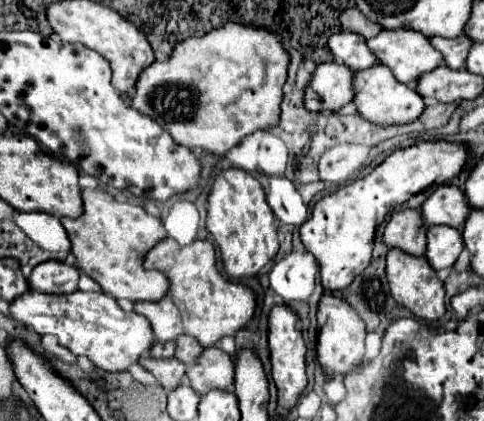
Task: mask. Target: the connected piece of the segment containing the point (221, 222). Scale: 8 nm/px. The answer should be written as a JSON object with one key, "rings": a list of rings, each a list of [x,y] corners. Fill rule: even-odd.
{"rings":[[[224,170],[216,178],[208,196],[206,228],[218,244],[224,272],[232,280],[258,276],[260,270],[276,258],[276,252],[280,248],[278,228],[274,222],[274,214],[266,204],[262,184],[244,170]]]}

